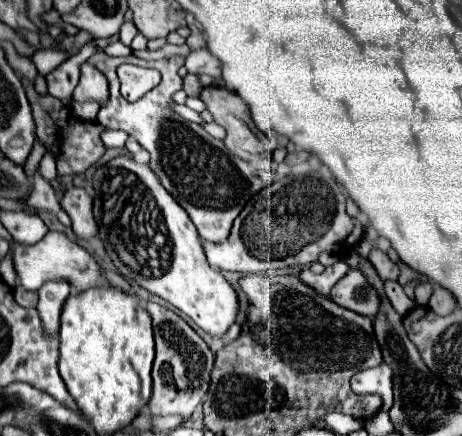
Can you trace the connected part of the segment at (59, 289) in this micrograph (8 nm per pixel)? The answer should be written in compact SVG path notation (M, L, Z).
M50 280L38 290L38 312L48 334L58 334L62 304L70 294L68 280Z

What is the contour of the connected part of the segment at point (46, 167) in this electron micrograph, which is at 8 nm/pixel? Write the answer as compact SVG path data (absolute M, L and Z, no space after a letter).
M46 152L46 154L44 154L44 158L42 158L42 162L40 162L38 172L40 172L40 174L42 174L42 178L44 178L44 180L48 180L48 182L52 182L52 180L56 178L56 162L54 162L54 156L52 156L50 152Z

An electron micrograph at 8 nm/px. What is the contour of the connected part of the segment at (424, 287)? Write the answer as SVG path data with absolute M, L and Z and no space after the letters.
M424 282L424 284L418 284L416 286L416 304L420 304L420 306L426 306L428 304L428 300L430 300L430 296L432 296L432 284L430 282Z

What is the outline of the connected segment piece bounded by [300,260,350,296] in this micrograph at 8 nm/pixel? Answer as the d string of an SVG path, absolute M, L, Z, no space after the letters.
M338 260L336 264L328 266L322 274L314 274L314 272L310 272L310 270L306 268L306 270L300 272L300 278L304 278L304 282L306 282L310 288L316 288L316 292L320 292L322 296L328 296L328 292L332 290L332 286L334 286L340 278L344 278L348 270L350 270L348 264L346 264L344 260Z

